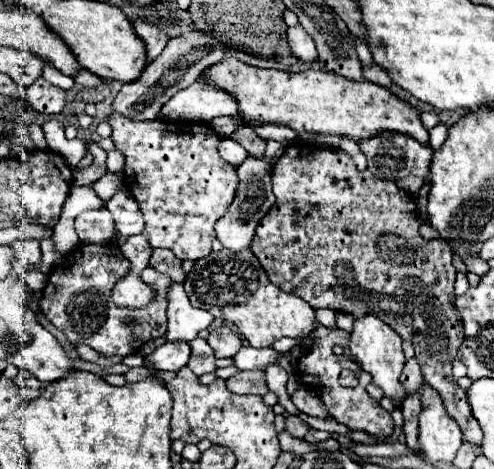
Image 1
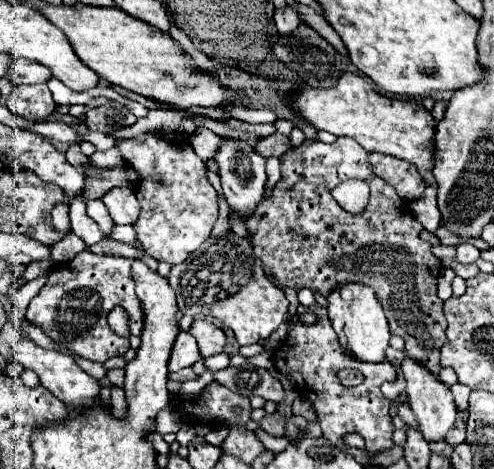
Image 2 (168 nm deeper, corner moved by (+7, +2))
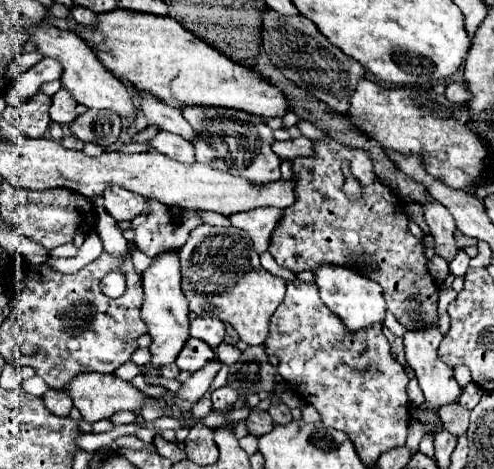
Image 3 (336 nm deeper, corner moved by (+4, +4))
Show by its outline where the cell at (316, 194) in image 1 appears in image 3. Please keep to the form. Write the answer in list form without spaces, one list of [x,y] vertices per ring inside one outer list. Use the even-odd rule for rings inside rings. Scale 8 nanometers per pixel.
[[[325,135],[319,143],[315,143],[317,157],[297,157],[293,161],[293,177],[295,177],[295,191],[297,201],[295,205],[285,209],[285,217],[277,223],[273,235],[269,253],[273,259],[295,273],[299,271],[313,271],[319,265],[341,265],[349,267],[373,281],[377,281],[383,287],[383,297],[387,303],[387,311],[397,317],[397,321],[405,329],[421,329],[423,325],[437,323],[437,297],[439,297],[439,285],[429,277],[425,265],[425,249],[417,237],[413,237],[407,229],[407,215],[403,203],[397,203],[399,199],[379,183],[371,169],[371,159],[365,151],[349,149],[337,141],[333,141],[329,135]],[[347,177],[355,177],[359,181],[361,197],[357,201],[349,201],[343,193],[343,183]]]

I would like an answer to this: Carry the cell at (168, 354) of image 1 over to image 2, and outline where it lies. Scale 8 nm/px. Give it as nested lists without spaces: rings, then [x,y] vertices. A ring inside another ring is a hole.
[[[180,331],[178,337],[176,337],[176,341],[174,341],[172,353],[170,353],[168,371],[180,371],[184,367],[194,365],[198,359],[200,359],[200,351],[198,351],[196,341],[192,339],[190,333]]]

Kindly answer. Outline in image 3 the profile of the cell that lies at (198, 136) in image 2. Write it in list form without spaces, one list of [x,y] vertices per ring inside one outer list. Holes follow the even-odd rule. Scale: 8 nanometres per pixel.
[[[137,91],[137,93],[141,97],[141,111],[147,117],[149,125],[159,127],[161,131],[169,131],[169,133],[181,135],[187,141],[191,141],[191,137],[195,137],[195,131],[191,129],[191,125],[187,125],[187,121],[183,119],[179,109],[169,107],[167,103],[159,101],[151,93],[145,93],[145,91]]]

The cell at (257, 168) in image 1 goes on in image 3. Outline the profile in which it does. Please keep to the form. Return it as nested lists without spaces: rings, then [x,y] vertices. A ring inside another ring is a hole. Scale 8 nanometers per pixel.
[[[183,107],[185,121],[195,129],[197,137],[191,141],[195,147],[195,159],[209,163],[215,169],[227,169],[227,173],[239,173],[255,183],[281,179],[281,159],[273,153],[271,145],[275,141],[273,129],[263,117],[221,107]]]

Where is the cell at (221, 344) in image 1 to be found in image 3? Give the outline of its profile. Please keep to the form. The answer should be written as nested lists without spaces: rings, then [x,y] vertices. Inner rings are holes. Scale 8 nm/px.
[[[197,317],[191,321],[191,337],[197,337],[211,345],[213,349],[223,341],[225,337],[225,325],[219,319],[203,319]]]

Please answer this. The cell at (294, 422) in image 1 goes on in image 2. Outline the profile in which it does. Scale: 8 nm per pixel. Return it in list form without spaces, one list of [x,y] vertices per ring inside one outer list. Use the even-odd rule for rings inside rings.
[[[276,411],[274,415],[266,415],[266,417],[260,421],[260,427],[262,427],[266,433],[274,435],[274,437],[282,437],[282,435],[286,433],[286,417],[284,417],[280,411]]]

